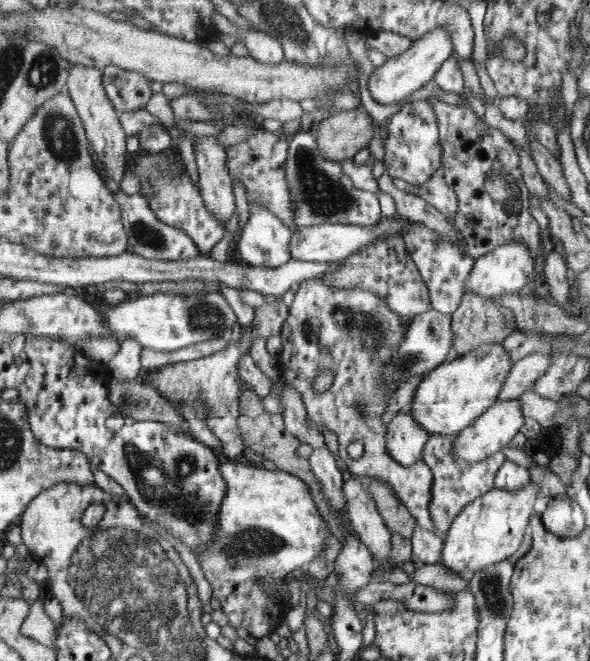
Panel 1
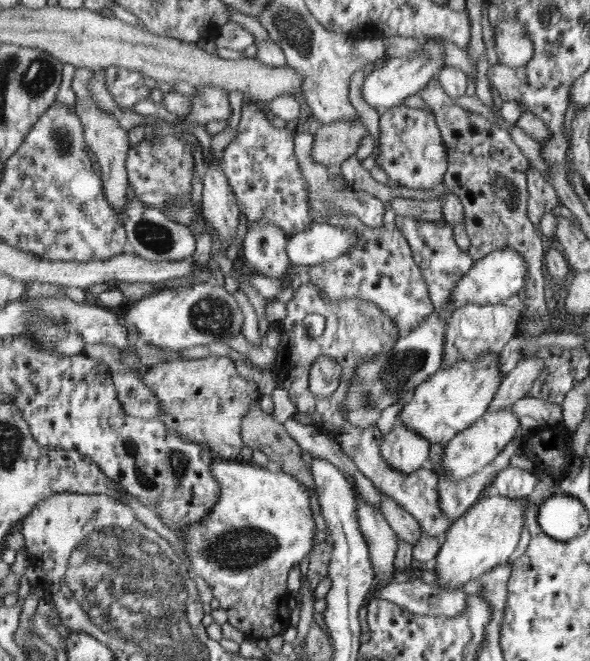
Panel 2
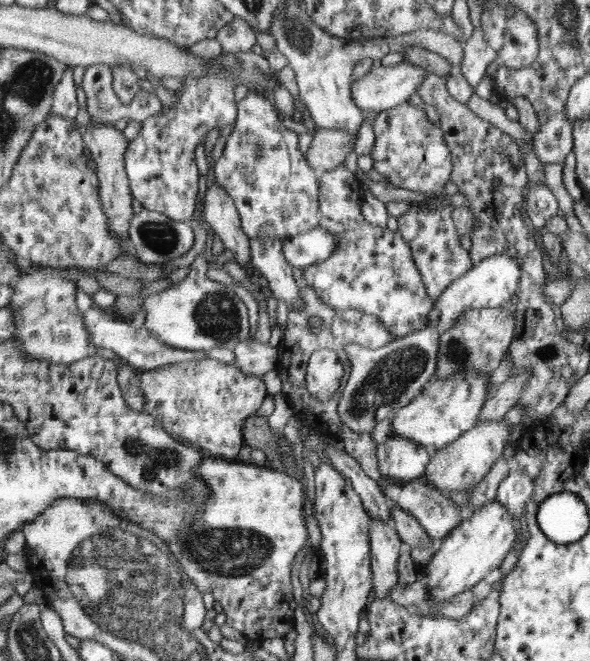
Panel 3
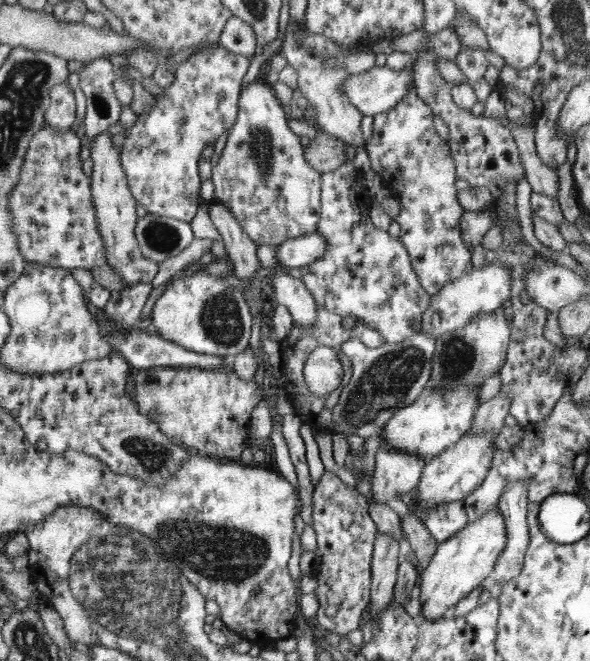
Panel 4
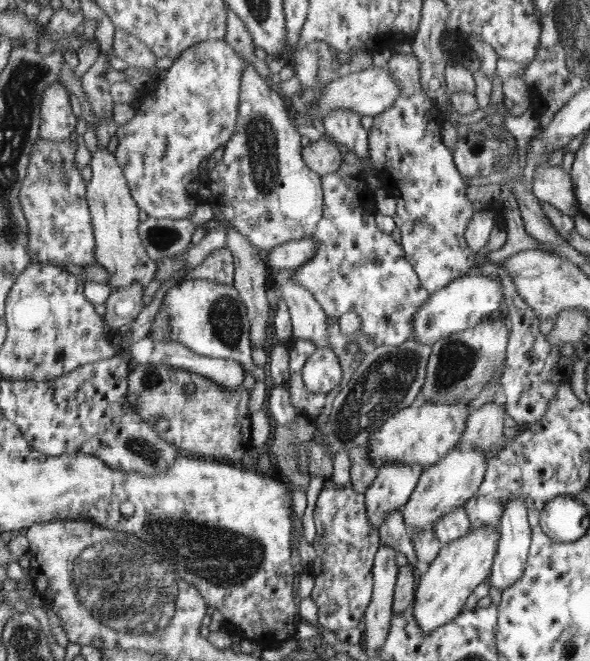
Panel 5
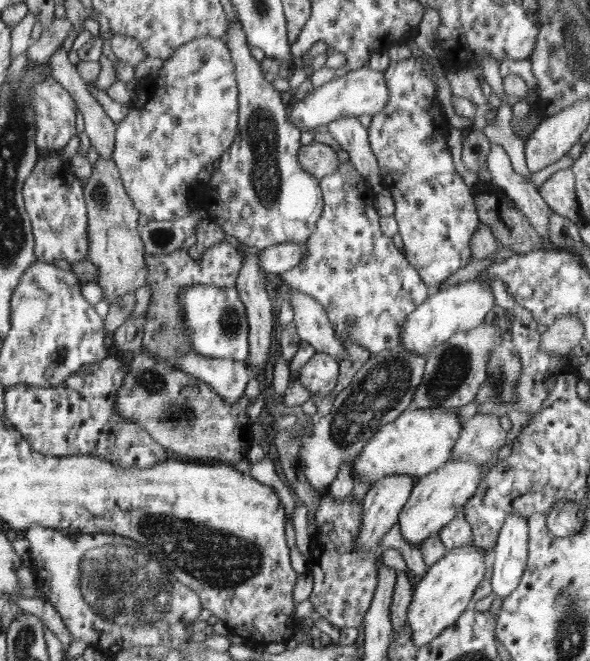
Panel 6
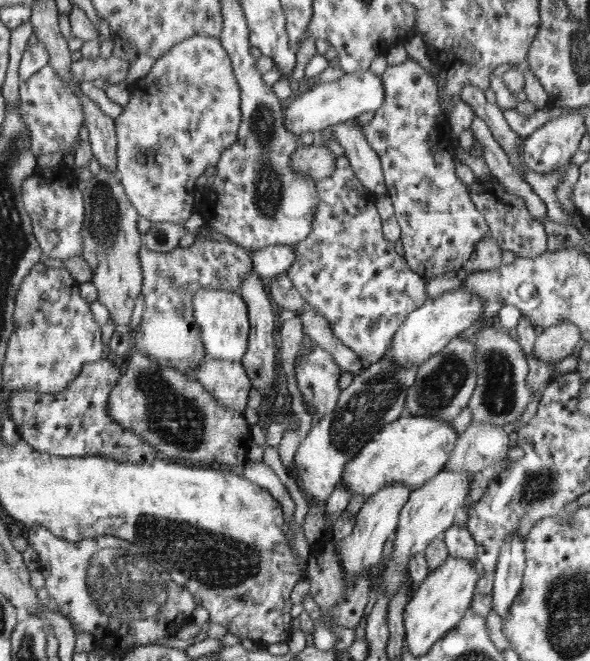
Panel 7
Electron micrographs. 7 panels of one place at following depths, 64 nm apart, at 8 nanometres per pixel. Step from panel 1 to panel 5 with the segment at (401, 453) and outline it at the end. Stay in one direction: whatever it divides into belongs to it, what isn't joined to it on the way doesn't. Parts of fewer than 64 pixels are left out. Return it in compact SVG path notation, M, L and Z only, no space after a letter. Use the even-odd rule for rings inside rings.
M386 462L378 468L377 476L365 492L366 512L372 528L379 530L378 526L388 514L398 514L398 508L408 502L414 487L418 486L422 471L416 464L406 466L400 462Z

